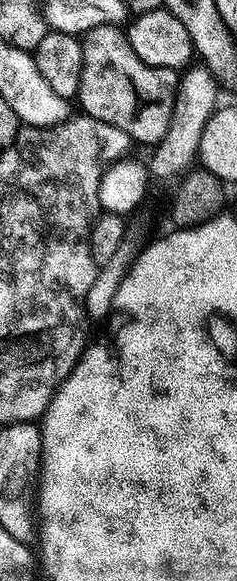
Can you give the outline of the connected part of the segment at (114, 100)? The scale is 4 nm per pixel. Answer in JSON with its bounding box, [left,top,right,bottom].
[76,25,180,145]

